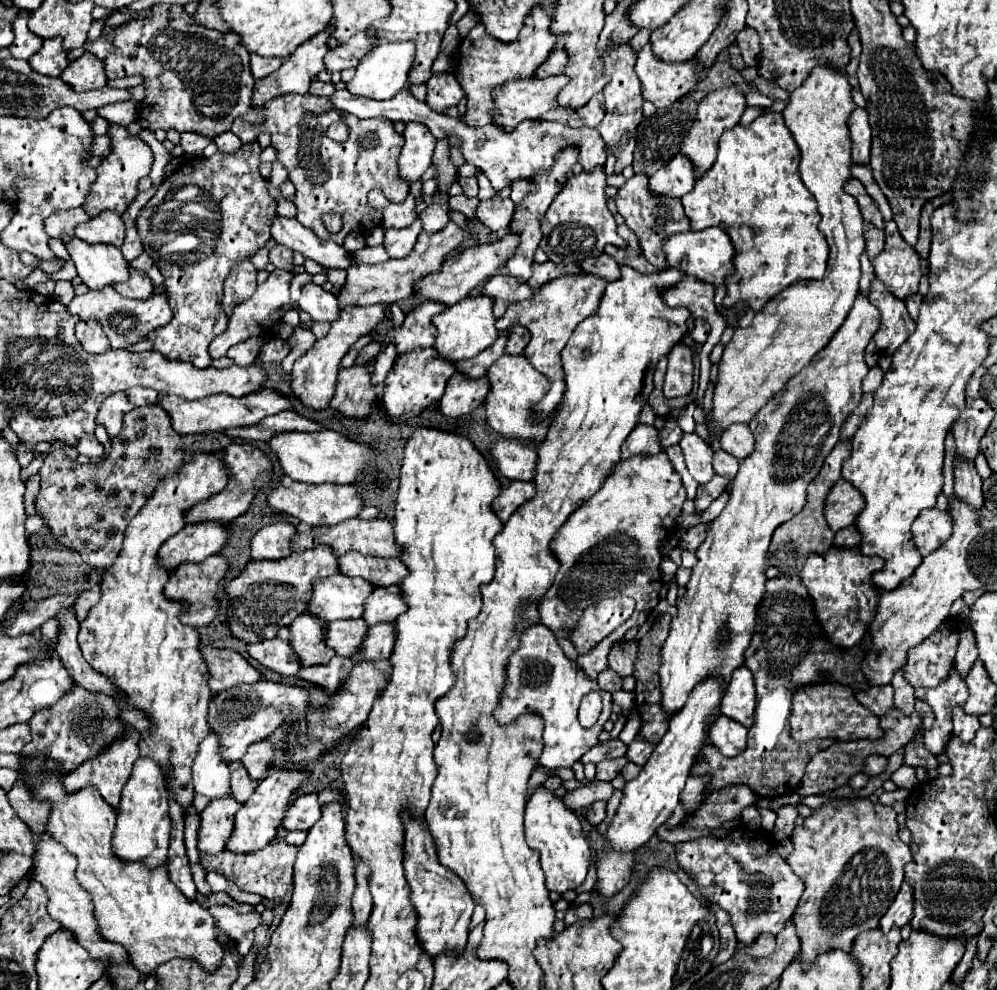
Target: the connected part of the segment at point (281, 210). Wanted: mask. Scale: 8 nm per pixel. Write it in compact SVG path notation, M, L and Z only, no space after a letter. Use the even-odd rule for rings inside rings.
M269 176L265 178L265 182L267 182L267 190L269 190L269 196L271 196L271 198L275 198L278 204L277 214L289 218L294 218L297 213L297 208L293 202L283 198L279 188L275 188L275 186L271 184L271 178L269 178Z

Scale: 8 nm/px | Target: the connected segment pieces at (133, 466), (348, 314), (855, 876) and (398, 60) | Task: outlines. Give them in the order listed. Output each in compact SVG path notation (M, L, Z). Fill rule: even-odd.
M155 404L135 408L123 418L123 430L113 440L105 460L81 464L67 458L63 450L51 452L39 470L41 490L35 508L63 546L77 550L91 568L105 570L123 546L125 528L147 504L159 480L177 476L183 464L183 440L171 430L167 414Z
M347 306L341 310L339 320L331 326L329 334L321 340L315 340L315 344L295 360L293 372L291 372L291 390L293 396L305 404L311 410L325 410L329 406L329 400L335 394L335 384L337 384L337 372L339 372L339 362L343 354L353 346L355 340L361 336L373 332L381 322L385 320L385 310L383 306Z
M857 798L849 802L831 800L829 804L815 810L801 828L795 828L791 842L793 852L787 858L791 870L805 882L805 892L801 902L793 912L793 926L797 928L797 936L801 940L799 960L803 970L809 970L815 958L829 950L849 952L853 940L865 932L879 926L879 918L887 912L891 902L895 900L901 882L903 882L903 866L911 862L911 850L905 842L899 840L897 830L899 824L895 820L895 810L883 804L873 804L869 798Z
M381 42L375 48L371 48L357 64L357 72L353 80L347 84L347 90L353 96L363 96L371 100L389 100L393 98L407 82L407 70L411 70L411 54L415 54L413 42Z

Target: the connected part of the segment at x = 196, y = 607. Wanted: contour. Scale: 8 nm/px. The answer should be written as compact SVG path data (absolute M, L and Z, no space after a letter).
M215 554L203 562L197 562L197 564L187 562L169 574L163 594L173 602L187 604L187 608L179 616L183 624L201 628L201 626L207 626L213 622L213 618L217 616L217 610L219 610L217 588L219 588L219 582L225 578L225 574L227 574L227 562L223 562L223 558L219 558L219 554Z

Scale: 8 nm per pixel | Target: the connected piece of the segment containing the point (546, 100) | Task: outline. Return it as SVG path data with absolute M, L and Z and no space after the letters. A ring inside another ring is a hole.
M563 74L559 76L549 76L549 78L529 78L529 80L507 80L501 86L497 86L491 96L493 96L493 124L503 128L503 130L513 130L519 122L523 120L533 120L553 108L557 108L557 94L559 90L567 84L567 78Z

